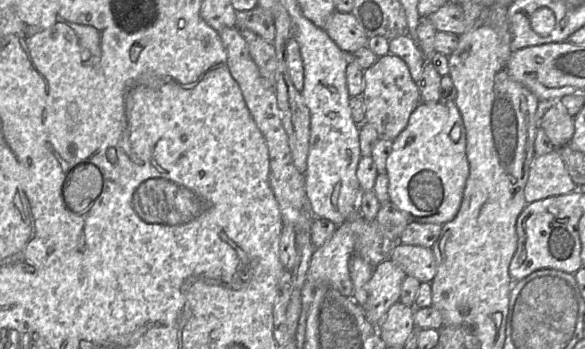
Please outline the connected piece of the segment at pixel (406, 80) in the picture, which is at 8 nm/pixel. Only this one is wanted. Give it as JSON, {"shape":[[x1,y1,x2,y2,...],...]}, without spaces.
{"shape":[[385,54,364,70,362,99,365,122,372,124,379,139,393,141,407,126,411,113,423,102,417,83,412,79,407,64,399,56]]}

